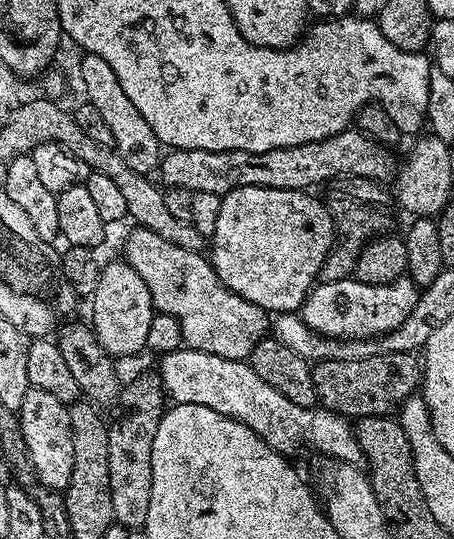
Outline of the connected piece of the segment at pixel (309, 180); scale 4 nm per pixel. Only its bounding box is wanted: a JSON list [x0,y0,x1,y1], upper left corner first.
[158,128,398,195]

